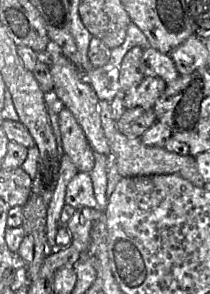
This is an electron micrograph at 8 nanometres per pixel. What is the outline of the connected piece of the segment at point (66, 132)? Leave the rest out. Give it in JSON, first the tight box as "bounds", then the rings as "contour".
{"bounds":[58,108,95,173],"contour":[[[62,108],[58,113],[58,124],[64,154],[69,156],[79,172],[90,173],[95,165],[95,152],[74,115]]]}

